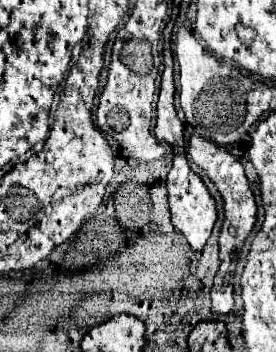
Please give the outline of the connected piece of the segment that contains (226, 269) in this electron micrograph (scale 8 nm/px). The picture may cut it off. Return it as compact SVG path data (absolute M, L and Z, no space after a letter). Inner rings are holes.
M191 137L189 141L189 149L187 153L191 155L191 159L203 167L207 171L207 175L211 177L211 181L215 183L215 187L219 189L219 193L223 195L225 201L225 221L223 221L223 229L221 229L221 237L219 237L219 247L221 247L221 267L215 275L215 285L211 289L211 299L213 299L213 313L219 315L227 315L233 307L233 273L235 273L235 265L237 265L237 253L241 251L245 239L249 237L255 221L257 221L257 205L249 187L249 181L245 177L243 165L225 149L221 149L219 145L213 145L211 141L205 141L205 137Z

